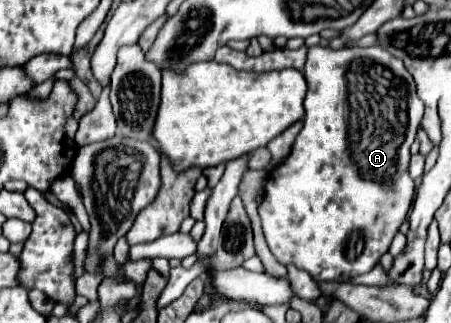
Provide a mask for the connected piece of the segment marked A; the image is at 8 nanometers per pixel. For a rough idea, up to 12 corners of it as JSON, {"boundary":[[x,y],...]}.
{"boundary":[[312,46],[266,242],[316,282],[388,252],[424,104],[384,50]]}

